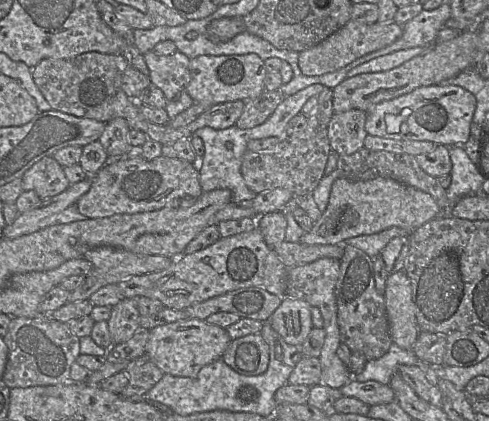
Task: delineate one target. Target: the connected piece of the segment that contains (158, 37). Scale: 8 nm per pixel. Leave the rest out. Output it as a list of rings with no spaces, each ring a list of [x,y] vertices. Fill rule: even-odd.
[[[195,19],[186,20],[185,23],[178,26],[153,26],[150,29],[134,29],[133,30],[133,46],[137,52],[142,54],[153,51],[154,46],[165,40],[177,40],[178,51],[184,53],[184,40],[189,31],[196,31],[198,34],[205,33],[205,21]]]

